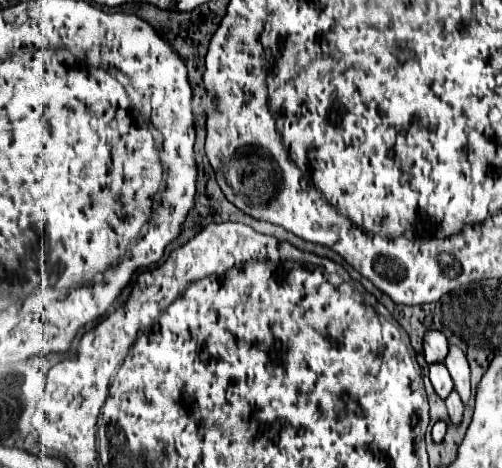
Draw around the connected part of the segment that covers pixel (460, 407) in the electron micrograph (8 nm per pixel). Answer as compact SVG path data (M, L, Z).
M452 391L448 397L446 397L446 407L448 407L448 413L450 413L450 421L452 423L460 423L462 421L462 411L464 411L464 403L460 399L460 395L456 391Z

